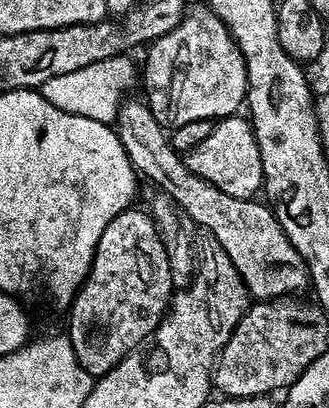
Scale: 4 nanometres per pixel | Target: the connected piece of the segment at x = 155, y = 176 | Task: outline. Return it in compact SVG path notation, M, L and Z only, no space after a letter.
M141 97L133 98L126 98L121 104L115 130L138 176L145 178L146 175L157 186L156 190L162 195L170 195L202 232L213 234L210 235L212 242L218 243L223 253L231 257L231 265L235 265L243 285L254 300L293 297L304 287L306 290L310 286L309 270L274 217L272 207L264 202L257 203L256 198L231 197L231 193L223 193L223 189L191 173L184 158L173 147L166 128L162 127L155 113L151 113L148 102Z

